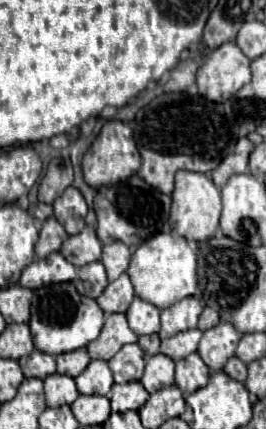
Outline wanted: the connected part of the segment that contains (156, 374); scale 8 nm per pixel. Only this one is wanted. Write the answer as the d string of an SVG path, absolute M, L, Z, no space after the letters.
M153 355L147 359L147 367L145 367L145 373L141 377L141 383L143 387L153 393L153 391L159 391L161 387L169 387L173 385L173 359L169 359L167 355Z

